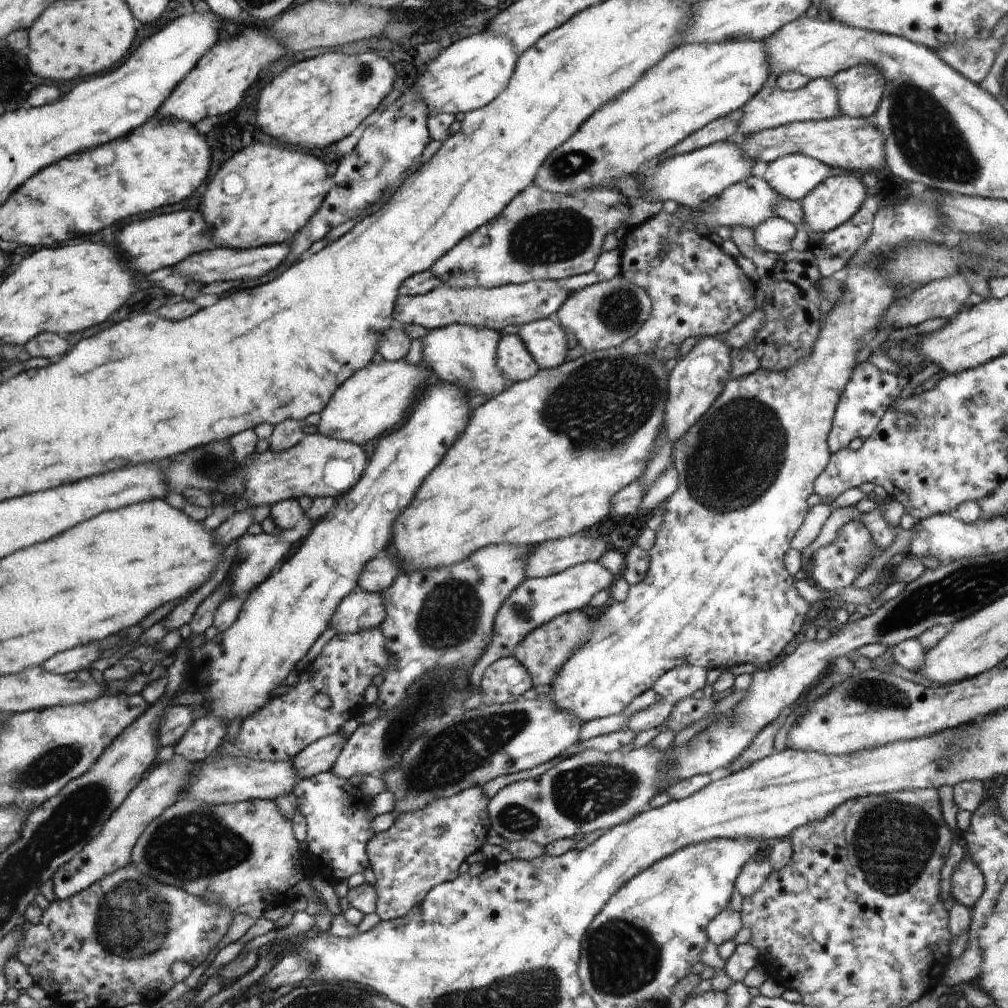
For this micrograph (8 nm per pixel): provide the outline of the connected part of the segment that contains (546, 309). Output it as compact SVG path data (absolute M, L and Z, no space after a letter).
M532 280L525 284L506 284L498 287L450 288L440 285L424 295L397 296L394 319L402 324L417 324L433 330L450 324L471 325L480 329L502 331L507 326L551 318L568 300L568 290L558 281Z

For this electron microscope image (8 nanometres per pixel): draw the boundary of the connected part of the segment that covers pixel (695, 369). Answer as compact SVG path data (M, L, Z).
M702 337L696 342L692 350L678 360L669 376L669 400L666 403L666 424L661 440L657 444L657 451L650 460L649 467L637 482L645 485L645 492L653 488L659 479L672 467L673 448L676 442L697 421L709 412L710 408L721 397L726 385L733 376L733 360L729 344L718 337Z

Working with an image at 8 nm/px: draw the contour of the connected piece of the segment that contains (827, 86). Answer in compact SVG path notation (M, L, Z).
M810 79L810 82L798 91L782 91L781 89L764 87L742 108L742 120L736 128L733 139L737 143L744 142L746 136L772 130L792 122L829 120L841 116L838 108L838 94L834 90L834 84L830 79Z

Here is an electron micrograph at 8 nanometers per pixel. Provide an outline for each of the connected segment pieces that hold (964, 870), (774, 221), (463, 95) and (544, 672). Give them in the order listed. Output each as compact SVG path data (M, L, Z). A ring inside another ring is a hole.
M970 859L962 860L954 872L952 872L951 880L952 898L958 904L972 909L974 904L982 897L985 888L984 876L982 872L976 868L976 864L972 864Z
M775 216L754 228L754 242L760 250L780 255L791 250L797 230L790 222Z
M485 30L448 46L430 62L415 80L415 84L420 86L420 98L424 100L429 112L440 110L460 118L470 111L493 103L509 86L519 59L517 48L510 36Z
M578 610L558 616L550 623L542 624L537 630L530 632L514 650L513 657L520 661L533 680L533 687L552 686L565 668L565 664L590 640L591 626L594 622L584 611Z

